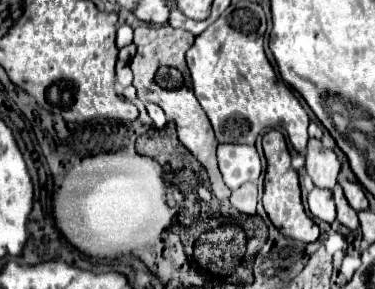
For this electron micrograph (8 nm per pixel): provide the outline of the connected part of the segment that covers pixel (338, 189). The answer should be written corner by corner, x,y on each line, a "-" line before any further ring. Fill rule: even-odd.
336,184
336,186
332,188
332,194
334,194
336,210
338,210
338,222
344,224
344,226
350,228
350,230
356,230
356,228
358,228
358,214
356,214
356,210
352,210
350,204
346,202
344,192
342,192
342,186

